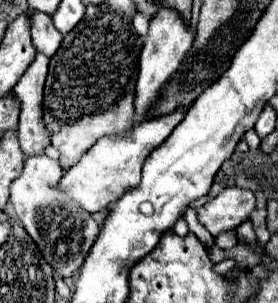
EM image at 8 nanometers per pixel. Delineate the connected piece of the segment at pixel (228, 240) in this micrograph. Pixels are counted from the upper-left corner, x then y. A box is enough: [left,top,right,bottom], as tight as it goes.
[216,230,238,248]

